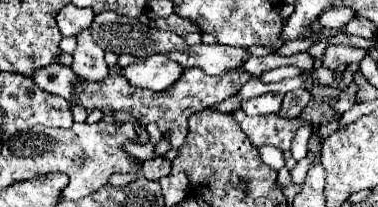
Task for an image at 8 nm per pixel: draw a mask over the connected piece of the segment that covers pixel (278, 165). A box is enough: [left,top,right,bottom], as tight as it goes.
[258,145,285,171]

